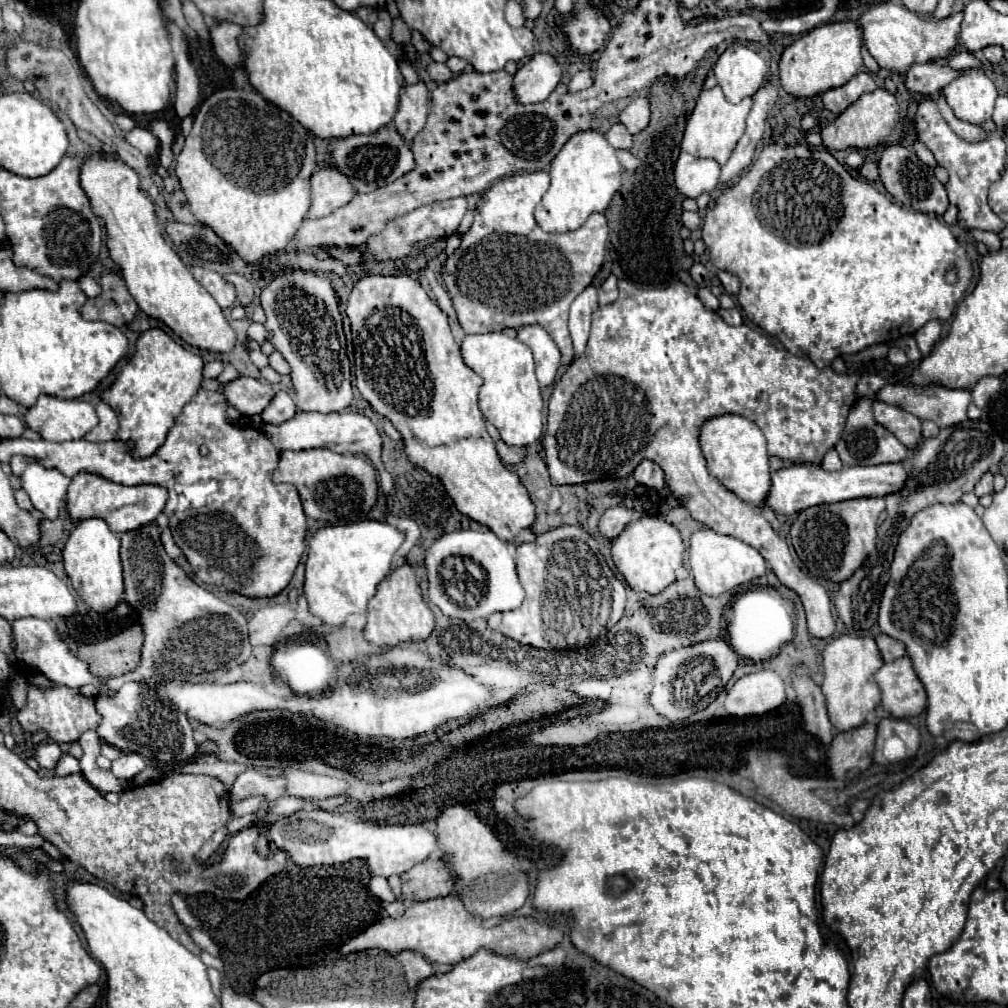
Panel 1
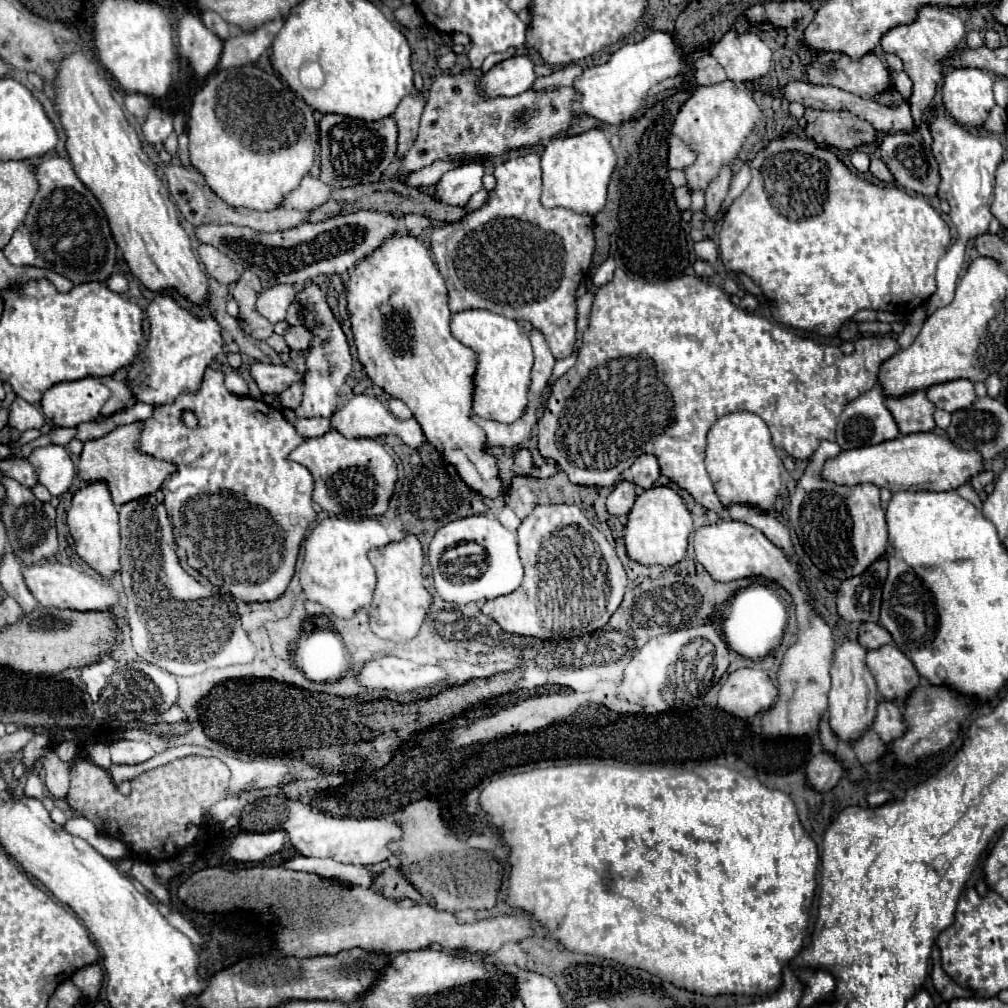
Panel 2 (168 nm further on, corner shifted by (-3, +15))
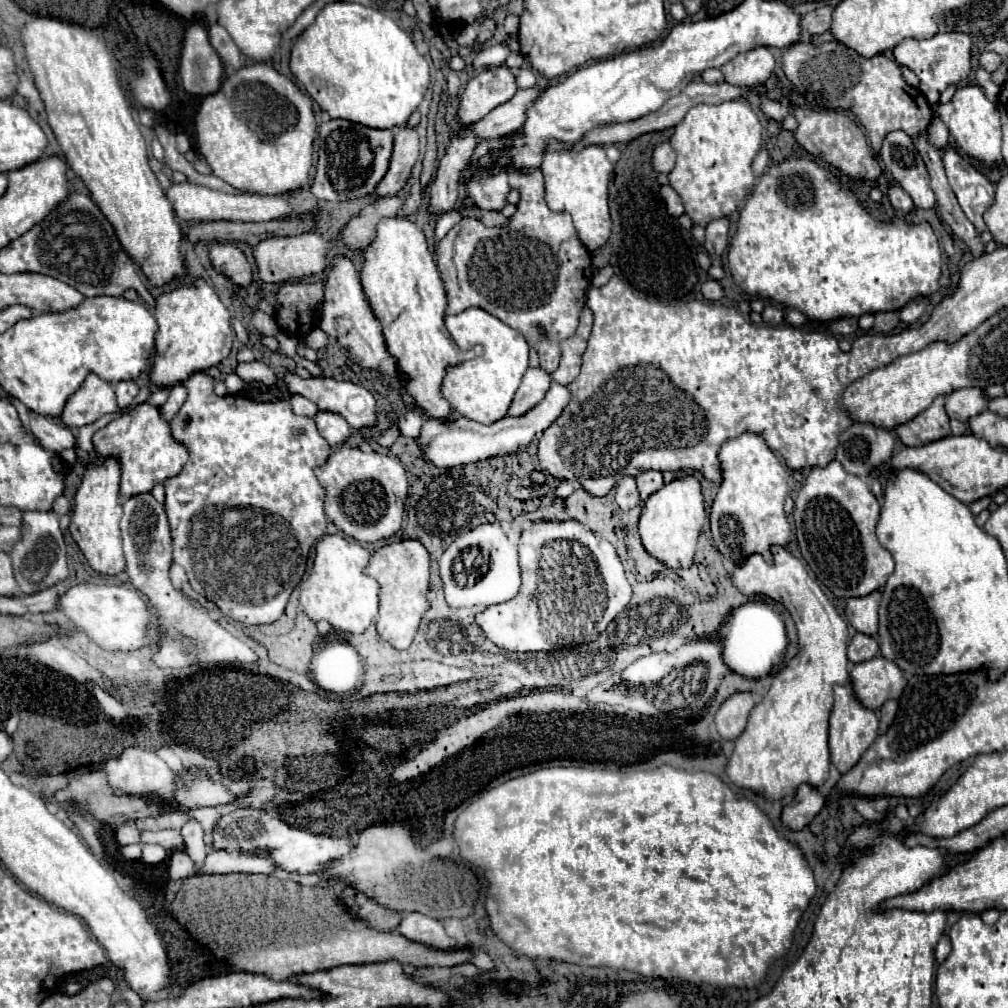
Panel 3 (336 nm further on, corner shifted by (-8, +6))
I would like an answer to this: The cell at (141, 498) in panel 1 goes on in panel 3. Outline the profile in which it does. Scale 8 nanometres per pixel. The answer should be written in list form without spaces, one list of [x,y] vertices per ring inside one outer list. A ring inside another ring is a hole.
[[[140,403],[134,409],[112,419],[106,427],[94,433],[94,445],[98,457],[116,455],[122,465],[120,493],[132,497],[138,493],[148,493],[156,483],[162,483],[168,477],[174,477],[182,471],[182,465],[188,461],[188,451],[184,443],[176,441],[170,431],[170,421],[166,421],[158,407],[150,403]]]

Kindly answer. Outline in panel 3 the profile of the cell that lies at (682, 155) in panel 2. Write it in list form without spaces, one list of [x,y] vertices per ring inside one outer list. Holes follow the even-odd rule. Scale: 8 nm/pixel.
[[[660,143],[654,151],[652,151],[652,167],[656,173],[668,173],[670,169],[674,169],[674,161],[676,161],[676,153],[668,143]]]

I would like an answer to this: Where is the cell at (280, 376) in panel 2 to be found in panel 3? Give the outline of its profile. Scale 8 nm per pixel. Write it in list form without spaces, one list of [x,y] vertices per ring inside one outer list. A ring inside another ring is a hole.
[[[288,373],[284,377],[284,385],[290,389],[290,393],[298,393],[298,395],[304,395],[308,399],[312,399],[320,411],[330,411],[330,413],[338,413],[342,415],[350,429],[352,431],[362,431],[362,429],[372,429],[378,425],[378,419],[376,419],[376,399],[374,395],[364,389],[362,385],[358,383],[350,383],[350,381],[336,381],[332,377],[322,377],[322,379],[316,379],[316,377],[310,377],[310,379],[300,379],[296,373]]]

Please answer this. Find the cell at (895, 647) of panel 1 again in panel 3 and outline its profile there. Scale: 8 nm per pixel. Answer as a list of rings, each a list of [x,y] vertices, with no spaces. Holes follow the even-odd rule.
[[[856,633],[850,643],[848,643],[848,659],[852,663],[862,663],[862,661],[868,661],[872,657],[878,655],[878,643],[874,637],[870,635],[864,635],[864,633]]]

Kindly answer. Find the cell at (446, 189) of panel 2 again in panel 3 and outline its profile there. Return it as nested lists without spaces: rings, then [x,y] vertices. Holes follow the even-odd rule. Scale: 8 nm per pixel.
[[[494,169],[490,173],[478,173],[470,181],[466,181],[466,195],[472,197],[476,205],[486,211],[502,211],[508,203],[508,193],[508,177],[500,169]]]

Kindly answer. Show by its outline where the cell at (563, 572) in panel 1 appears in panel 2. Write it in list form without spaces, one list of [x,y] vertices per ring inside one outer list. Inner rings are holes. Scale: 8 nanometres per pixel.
[[[537,506],[519,526],[519,556],[525,568],[523,584],[509,596],[487,600],[481,606],[481,612],[491,616],[509,634],[533,636],[541,640],[581,636],[603,628],[623,600],[627,574],[621,566],[621,560],[605,536],[585,518],[577,506]]]

